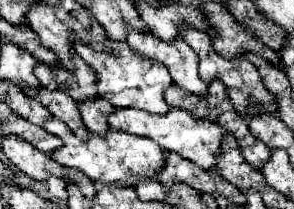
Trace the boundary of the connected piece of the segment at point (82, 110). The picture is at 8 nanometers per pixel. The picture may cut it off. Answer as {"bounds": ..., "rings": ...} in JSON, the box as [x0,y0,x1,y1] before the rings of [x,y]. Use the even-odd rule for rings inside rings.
{"bounds":[77,98,115,134],"rings":[[[93,98],[93,100],[81,100],[77,102],[77,108],[79,108],[79,114],[83,118],[83,124],[91,130],[95,130],[97,134],[103,134],[103,130],[107,130],[107,122],[103,118],[103,114],[115,110],[105,98]]]}

